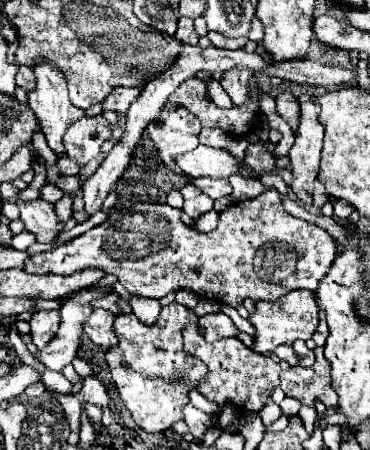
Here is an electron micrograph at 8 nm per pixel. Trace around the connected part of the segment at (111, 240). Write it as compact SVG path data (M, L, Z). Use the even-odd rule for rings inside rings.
M267 188L263 194L251 200L241 200L231 204L219 216L219 226L207 234L197 232L187 224L183 224L181 214L183 214L181 208L173 208L169 204L159 204L159 202L133 204L129 208L111 214L103 224L91 228L83 236L77 236L61 244L59 248L43 254L33 254L27 260L25 270L33 274L73 274L85 268L97 268L115 274L131 294L163 298L171 290L189 288L205 300L213 302L217 300L219 304L239 308L245 298L259 302L259 300L281 298L283 294L297 288L317 290L327 270L331 268L331 262L337 256L335 238L327 230L291 216L283 208L283 200L277 188Z

